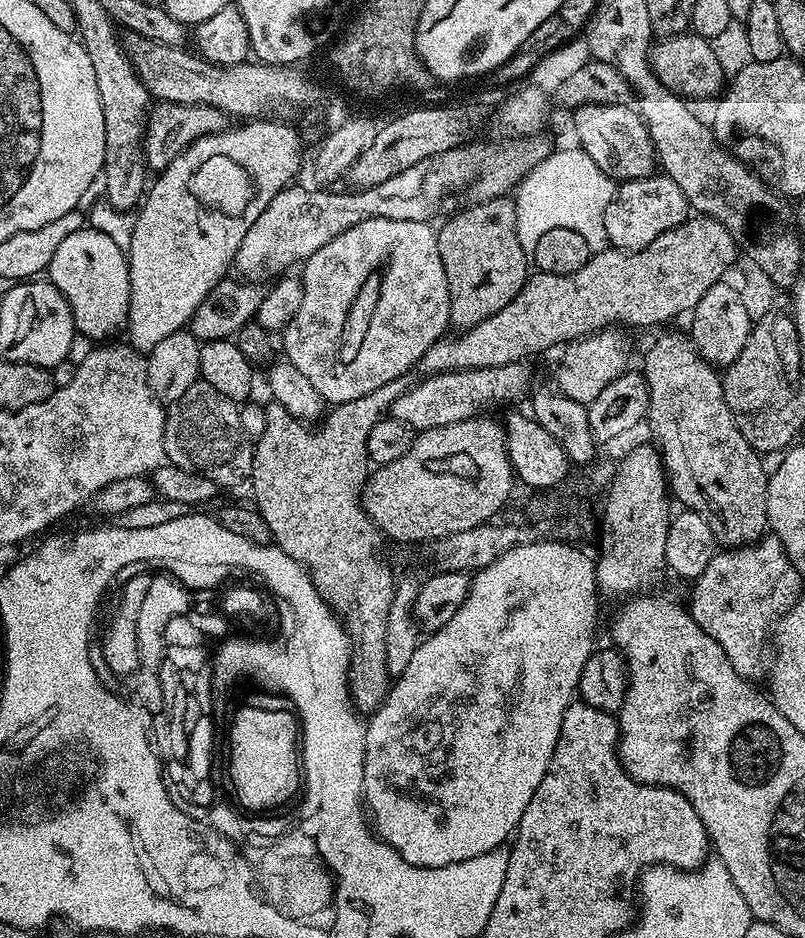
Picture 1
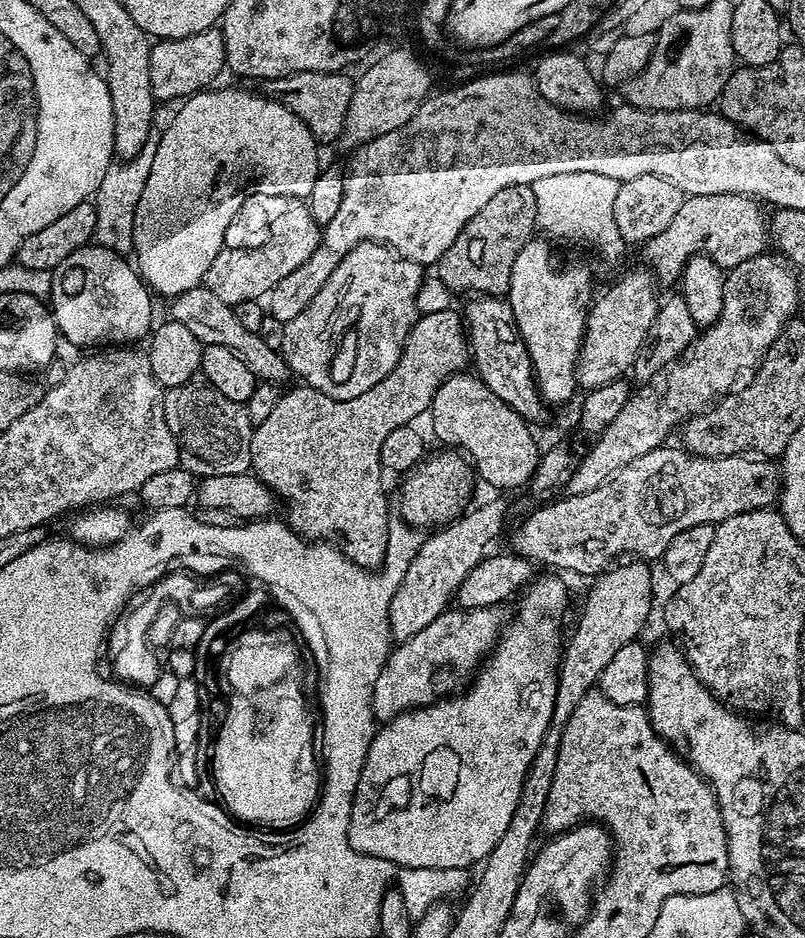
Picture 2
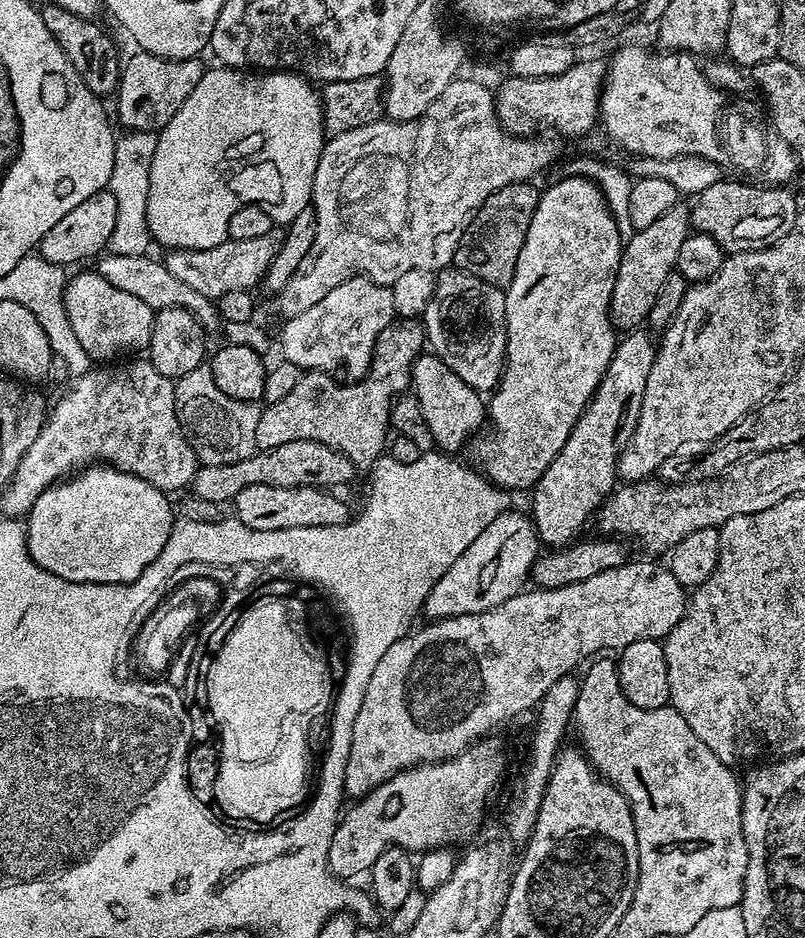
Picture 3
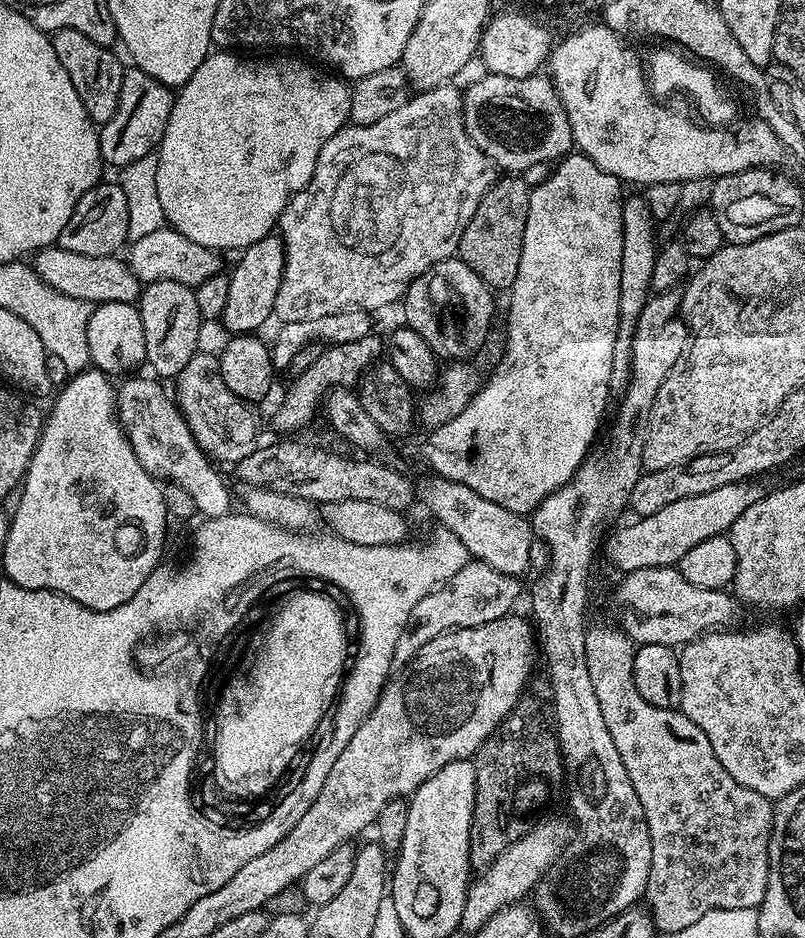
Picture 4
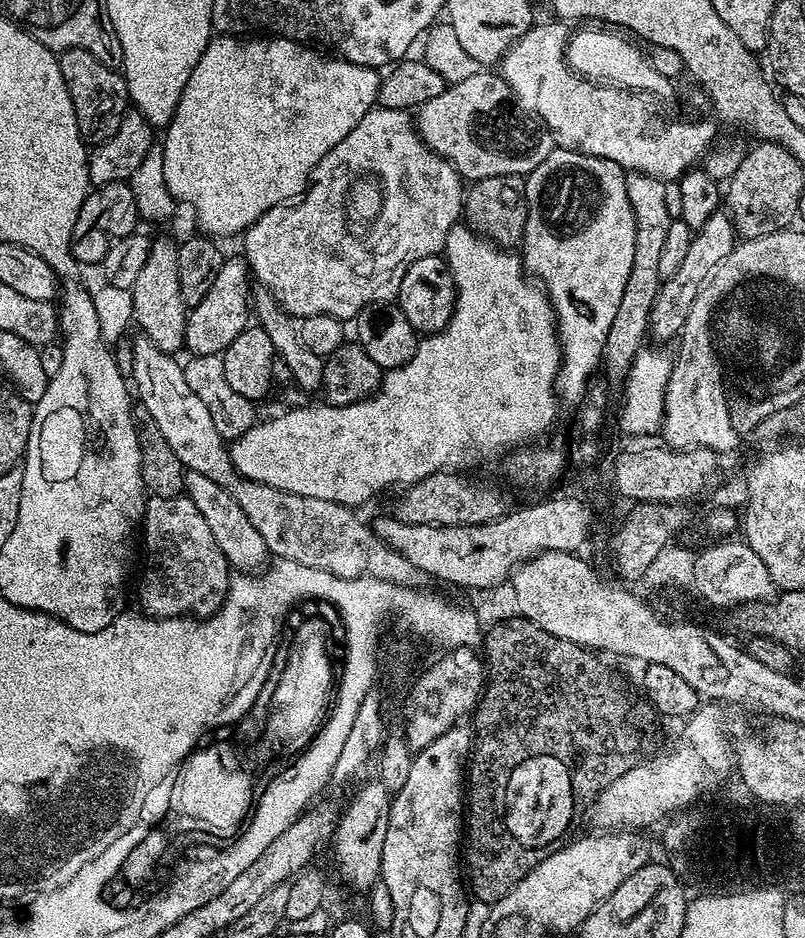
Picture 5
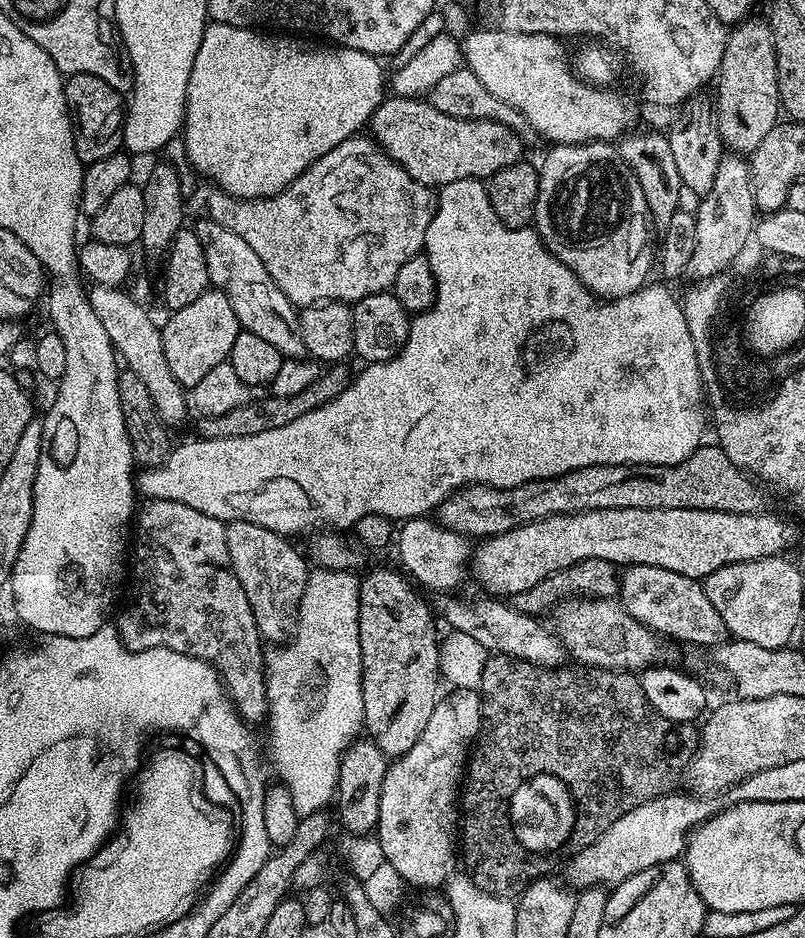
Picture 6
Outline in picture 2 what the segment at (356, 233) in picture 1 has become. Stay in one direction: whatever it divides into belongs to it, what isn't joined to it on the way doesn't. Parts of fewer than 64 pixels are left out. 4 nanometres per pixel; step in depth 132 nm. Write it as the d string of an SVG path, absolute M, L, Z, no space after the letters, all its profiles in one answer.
M367 240L354 246L338 266L334 266L330 278L326 278L322 290L314 294L310 306L306 306L298 318L283 325L284 337L278 348L288 364L289 373L293 377L301 376L307 387L329 396L332 384L328 384L328 352L332 352L332 344L336 344L340 328L356 320L356 312L360 312L360 332L364 332L364 336L360 336L360 348L365 351L365 356L376 356L376 360L384 360L384 356L388 356L388 360L397 363L400 356L392 356L392 352L396 352L396 336L400 336L400 328L396 328L396 320L380 320L380 316L418 319L416 295L424 280L420 272L423 272L421 265L398 255L385 244Z

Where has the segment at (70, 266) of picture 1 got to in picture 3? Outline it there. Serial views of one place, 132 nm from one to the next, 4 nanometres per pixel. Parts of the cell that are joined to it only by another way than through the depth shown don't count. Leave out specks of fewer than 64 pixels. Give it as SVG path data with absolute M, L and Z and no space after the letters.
M82 272L71 277L65 283L64 301L70 326L93 361L106 362L121 357L118 355L126 351L147 349L155 311L132 294L113 287L98 272Z

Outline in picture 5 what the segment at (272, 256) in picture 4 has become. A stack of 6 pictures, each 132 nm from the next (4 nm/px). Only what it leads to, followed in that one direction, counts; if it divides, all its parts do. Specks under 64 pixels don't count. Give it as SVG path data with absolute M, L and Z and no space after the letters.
M240 254L229 255L222 270L218 270L218 278L214 278L206 298L202 298L202 302L198 302L198 306L191 308L188 313L184 348L190 350L192 356L219 356L226 351L230 342L234 342L234 338L238 338L238 334L249 327L253 289L248 261Z

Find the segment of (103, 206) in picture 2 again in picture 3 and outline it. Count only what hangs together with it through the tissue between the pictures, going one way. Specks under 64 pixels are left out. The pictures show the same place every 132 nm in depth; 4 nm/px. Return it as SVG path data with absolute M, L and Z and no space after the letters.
M126 132L116 141L114 167L108 183L108 190L114 194L118 207L117 221L107 247L111 255L143 256L152 244L145 214L150 188L150 162L153 161L154 151L157 150L157 138L158 134L154 132Z

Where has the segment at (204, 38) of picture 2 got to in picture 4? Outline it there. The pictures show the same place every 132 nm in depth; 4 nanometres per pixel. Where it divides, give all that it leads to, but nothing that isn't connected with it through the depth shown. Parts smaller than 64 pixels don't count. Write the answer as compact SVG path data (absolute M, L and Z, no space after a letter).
M129 67L124 73L118 110L114 118L110 118L110 122L106 122L99 129L101 161L105 165L113 164L114 169L121 170L138 158L155 153L164 136L173 99L173 89L150 78L141 68Z

